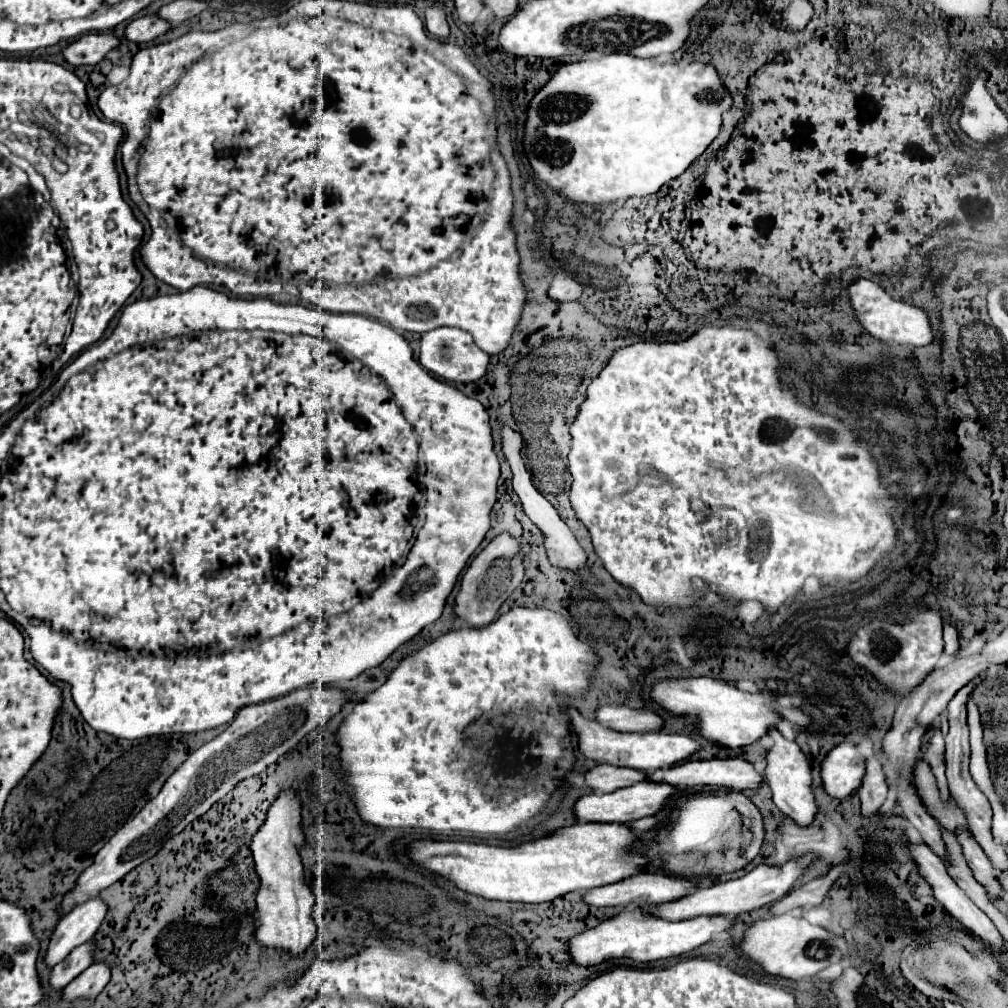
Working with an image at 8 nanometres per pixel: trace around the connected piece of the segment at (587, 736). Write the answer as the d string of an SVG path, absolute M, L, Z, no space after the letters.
M567 707L567 715L569 715L571 729L577 735L579 753L585 759L591 759L595 763L609 763L615 767L631 767L631 769L649 773L653 769L665 769L665 767L677 765L677 763L685 761L691 753L699 751L699 743L695 739L691 739L689 735L659 733L659 731L655 731L655 733L619 733L619 731L611 731L611 729L603 727L597 721L583 717L575 707Z

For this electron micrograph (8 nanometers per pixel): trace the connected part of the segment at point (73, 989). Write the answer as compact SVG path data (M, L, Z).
M93 963L89 965L81 975L75 977L73 983L69 983L63 989L63 1001L75 1001L75 999L95 999L103 987L109 983L109 967L105 963Z

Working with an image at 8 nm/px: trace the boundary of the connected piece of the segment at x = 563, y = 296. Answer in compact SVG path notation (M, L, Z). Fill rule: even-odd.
M559 275L551 281L547 295L555 301L575 301L579 295L583 293L581 283L577 283L573 277L567 275Z

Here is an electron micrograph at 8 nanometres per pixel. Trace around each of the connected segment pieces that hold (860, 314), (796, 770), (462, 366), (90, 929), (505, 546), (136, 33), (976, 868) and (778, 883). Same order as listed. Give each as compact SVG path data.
M855 279L847 287L847 297L849 305L853 309L855 321L877 341L887 343L887 345L927 345L933 339L933 329L929 325L929 317L925 315L923 309L913 307L909 303L903 303L901 299L889 297L877 283L869 279Z
M775 727L767 733L773 739L773 745L767 749L767 767L763 771L765 781L773 793L773 803L781 813L791 817L797 825L809 825L813 821L813 815L817 813L817 805L811 793L811 767L807 757L801 753L799 745L795 741L785 739Z
M437 327L431 331L421 333L421 341L419 341L419 363L429 369L431 373L439 375L445 381L453 381L453 383L469 383L469 381L477 381L485 375L487 363L489 363L489 355L485 351L481 351L473 337L461 329L453 329L453 327Z
M97 897L93 901L87 901L85 905L79 905L69 915L65 915L51 935L51 941L45 953L45 965L55 967L75 947L87 943L95 935L105 913L107 913L107 905Z
M507 533L497 535L469 565L461 579L459 593L453 603L453 615L461 621L467 621L471 627L485 627L489 625L497 609L505 603L507 597L515 591L515 587L523 579L523 563L519 561L519 545Z
M145 15L139 19L129 21L129 25L125 27L123 39L131 41L131 43L149 43L155 37L159 37L161 33L165 33L167 29L171 29L171 25L155 15Z
M957 827L955 837L959 841L959 845L963 847L963 855L967 859L967 865L971 867L975 879L989 891L989 895L993 897L1001 897L1001 893L997 893L997 881L993 881L993 877L997 877L997 873L991 869L991 861L985 855L985 851L979 847L979 843L973 839L973 835L963 829Z
M807 855L799 861L787 861L781 869L779 867L769 867L769 865L757 865L753 871L745 873L739 879L715 883L711 887L701 887L693 889L693 893L683 895L677 901L667 901L667 903L657 903L649 905L649 913L655 917L663 917L667 921L681 921L681 919L693 919L701 915L719 915L719 917L737 917L741 913L759 909L763 905L769 905L777 899L781 899L793 885L795 881L803 875L805 865L809 865L813 855Z

